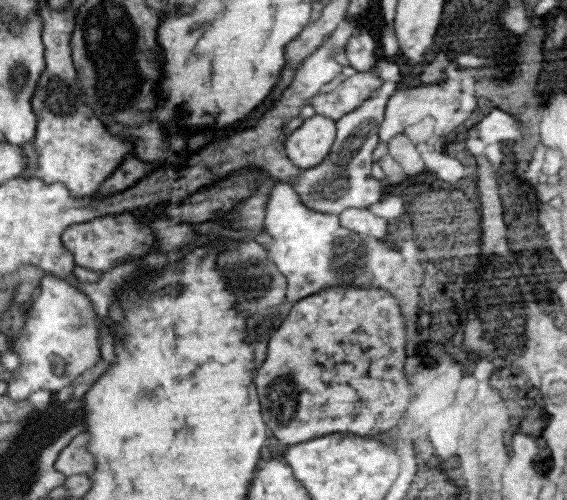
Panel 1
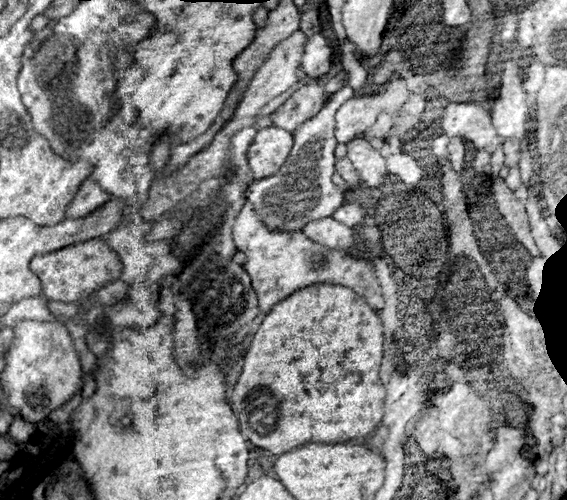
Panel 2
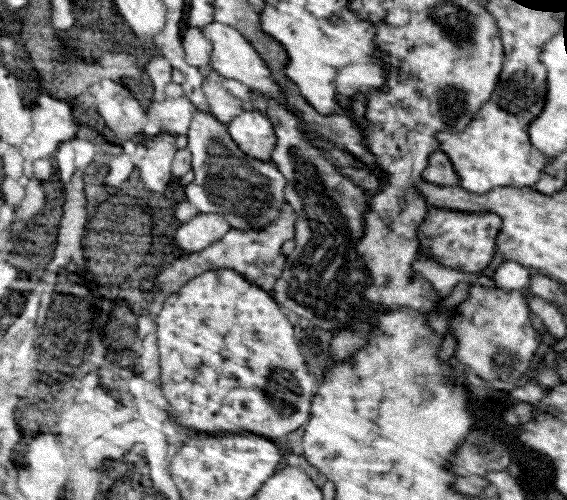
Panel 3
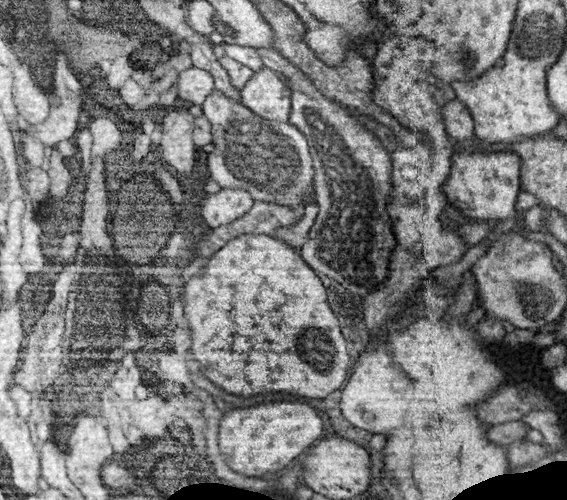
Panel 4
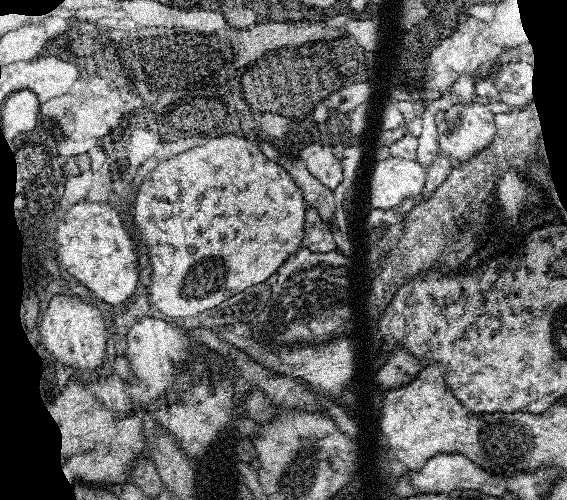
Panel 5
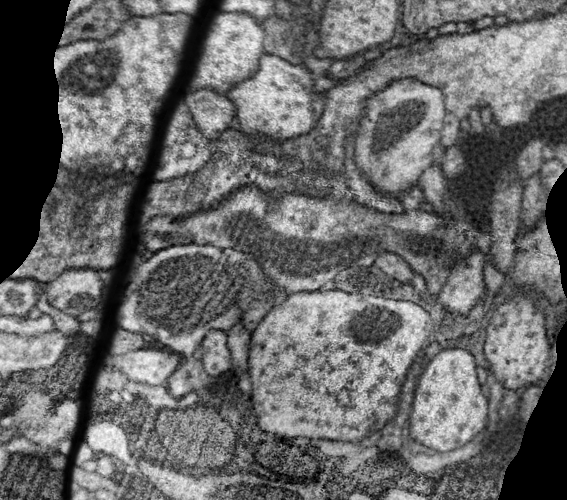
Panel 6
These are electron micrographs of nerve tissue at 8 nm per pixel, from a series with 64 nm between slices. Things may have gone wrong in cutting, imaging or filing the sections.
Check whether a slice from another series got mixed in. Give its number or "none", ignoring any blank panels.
none

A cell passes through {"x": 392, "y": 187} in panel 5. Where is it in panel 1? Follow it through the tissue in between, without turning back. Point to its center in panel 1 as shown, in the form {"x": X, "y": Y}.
{"x": 315, "y": 138}

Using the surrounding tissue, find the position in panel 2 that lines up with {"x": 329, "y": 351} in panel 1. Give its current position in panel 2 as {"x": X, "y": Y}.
{"x": 305, "y": 361}

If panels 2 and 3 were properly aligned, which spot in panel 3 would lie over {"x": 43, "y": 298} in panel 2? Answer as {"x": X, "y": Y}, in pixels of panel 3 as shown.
{"x": 493, "y": 266}

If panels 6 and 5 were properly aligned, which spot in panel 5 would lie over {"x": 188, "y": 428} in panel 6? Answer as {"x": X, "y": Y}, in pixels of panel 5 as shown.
{"x": 298, "y": 88}

